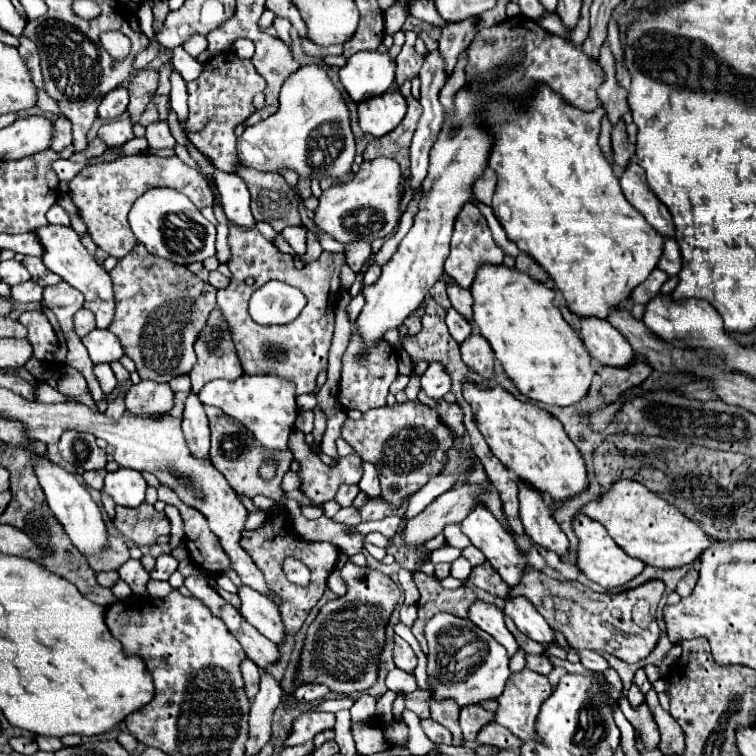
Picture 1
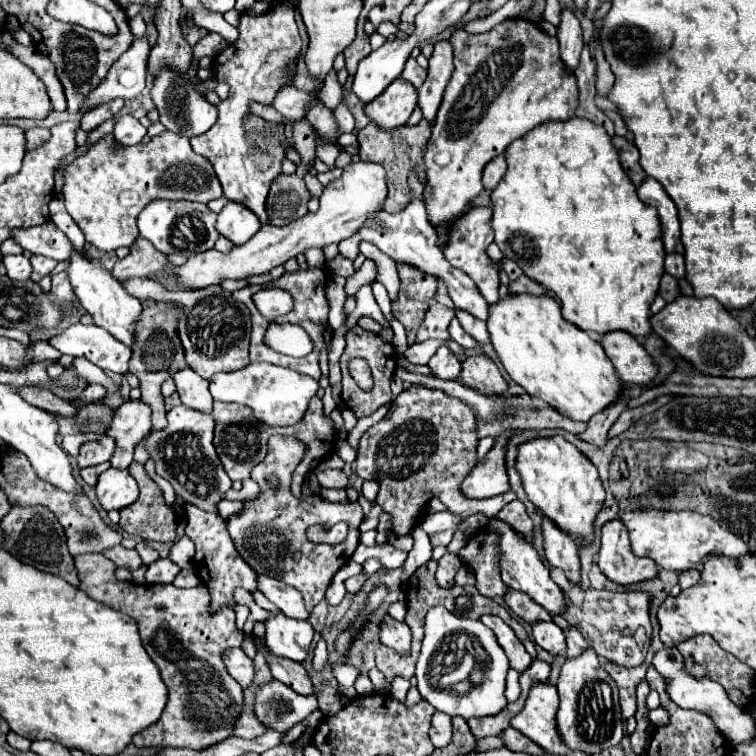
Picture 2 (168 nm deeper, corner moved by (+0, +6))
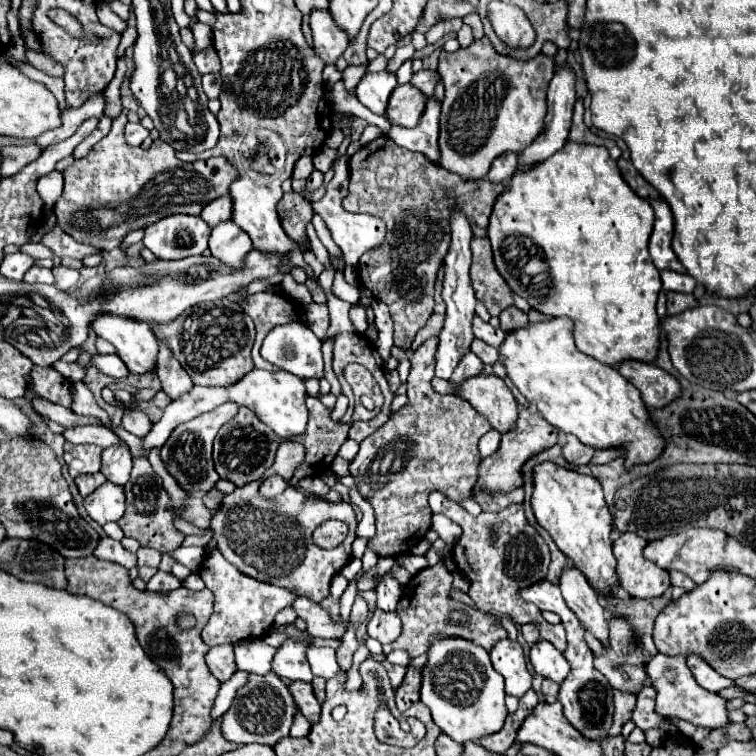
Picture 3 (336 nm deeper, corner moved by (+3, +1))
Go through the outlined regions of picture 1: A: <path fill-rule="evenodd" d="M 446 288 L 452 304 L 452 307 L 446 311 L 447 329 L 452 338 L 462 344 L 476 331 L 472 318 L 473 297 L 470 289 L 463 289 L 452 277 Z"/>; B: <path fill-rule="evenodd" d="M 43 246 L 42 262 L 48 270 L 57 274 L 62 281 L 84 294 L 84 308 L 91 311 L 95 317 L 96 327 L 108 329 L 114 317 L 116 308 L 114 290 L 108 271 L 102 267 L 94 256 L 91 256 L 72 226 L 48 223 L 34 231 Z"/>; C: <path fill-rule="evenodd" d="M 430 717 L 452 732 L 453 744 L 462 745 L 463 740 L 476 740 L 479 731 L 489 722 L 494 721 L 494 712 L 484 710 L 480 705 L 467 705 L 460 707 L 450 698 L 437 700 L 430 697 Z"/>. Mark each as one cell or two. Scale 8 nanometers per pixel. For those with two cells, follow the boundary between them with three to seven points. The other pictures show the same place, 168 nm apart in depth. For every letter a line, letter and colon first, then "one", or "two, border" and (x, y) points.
A: two, border (451, 307), (456, 309), (473, 325)
B: one
C: two, border (461, 707), (457, 722), (463, 739)

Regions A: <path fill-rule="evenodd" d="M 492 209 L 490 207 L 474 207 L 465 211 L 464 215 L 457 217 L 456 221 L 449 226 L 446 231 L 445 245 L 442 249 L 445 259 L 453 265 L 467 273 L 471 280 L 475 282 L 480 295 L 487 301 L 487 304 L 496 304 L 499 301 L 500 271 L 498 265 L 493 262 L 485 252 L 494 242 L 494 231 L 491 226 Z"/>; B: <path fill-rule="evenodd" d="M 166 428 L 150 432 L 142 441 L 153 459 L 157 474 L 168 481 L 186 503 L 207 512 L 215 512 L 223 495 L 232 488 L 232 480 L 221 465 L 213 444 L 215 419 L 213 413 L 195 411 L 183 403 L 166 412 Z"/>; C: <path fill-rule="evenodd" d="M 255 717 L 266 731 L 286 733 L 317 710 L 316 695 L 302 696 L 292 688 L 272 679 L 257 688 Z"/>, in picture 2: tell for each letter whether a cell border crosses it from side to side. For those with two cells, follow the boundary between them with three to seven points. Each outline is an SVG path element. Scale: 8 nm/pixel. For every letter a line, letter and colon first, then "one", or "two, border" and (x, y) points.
A: one
B: one
C: one

